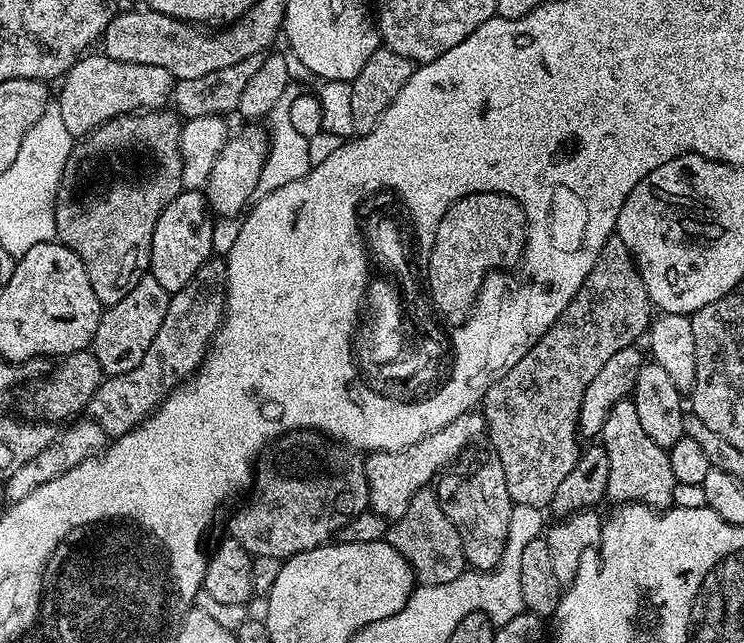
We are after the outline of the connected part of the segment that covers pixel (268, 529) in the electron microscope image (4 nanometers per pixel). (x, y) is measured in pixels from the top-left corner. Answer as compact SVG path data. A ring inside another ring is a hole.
M301 430L281 436L257 459L254 465L254 487L251 489L252 501L242 505L229 518L227 535L237 540L252 557L278 558L281 562L306 550L322 547L356 515L369 511L364 462L363 455L318 432Z

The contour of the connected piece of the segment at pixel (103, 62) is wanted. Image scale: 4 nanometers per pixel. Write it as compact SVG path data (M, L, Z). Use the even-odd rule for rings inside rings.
M103 54L85 55L76 61L69 72L64 73L58 107L66 130L73 138L83 138L107 120L127 116L141 110L160 110L172 99L174 77L162 66L142 66L130 62L118 62Z

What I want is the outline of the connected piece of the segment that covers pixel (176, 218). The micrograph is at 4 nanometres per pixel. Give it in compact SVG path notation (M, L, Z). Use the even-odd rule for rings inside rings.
M182 190L169 202L166 210L154 226L154 238L150 246L148 272L158 278L162 290L169 294L182 290L198 274L203 264L208 263L213 255L212 228L213 217L210 215L208 197L200 190Z

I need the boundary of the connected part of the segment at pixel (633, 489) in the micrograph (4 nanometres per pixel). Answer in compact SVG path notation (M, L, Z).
M632 399L618 402L614 410L610 410L602 433L602 447L610 458L609 501L647 504L655 510L667 509L672 504L677 480L670 468L670 458L665 448L642 431L636 403Z

